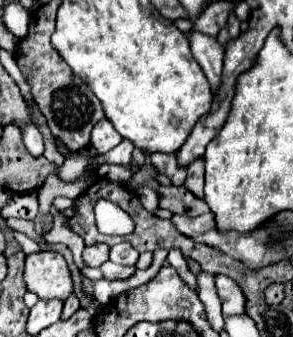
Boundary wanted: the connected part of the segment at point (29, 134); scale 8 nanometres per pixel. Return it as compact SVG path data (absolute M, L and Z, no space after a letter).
M33 122L19 126L21 128L21 136L25 142L25 148L33 154L33 156L41 156L43 154L43 136L37 130L37 126L33 126Z

